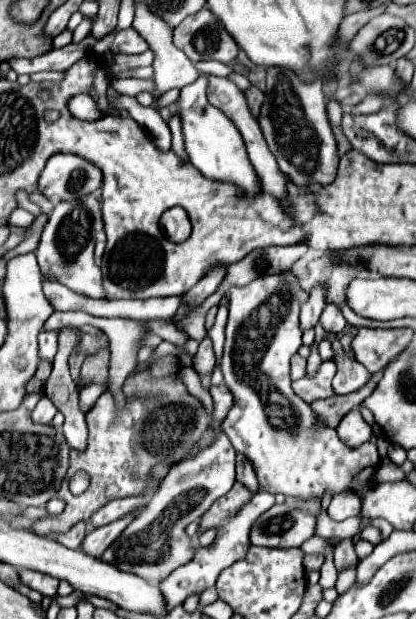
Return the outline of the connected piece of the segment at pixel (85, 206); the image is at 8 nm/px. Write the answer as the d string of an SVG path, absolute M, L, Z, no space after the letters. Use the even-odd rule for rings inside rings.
M87 195L77 201L61 201L55 205L53 213L49 215L47 225L43 227L39 247L35 251L37 261L41 261L41 273L45 279L53 279L71 291L81 295L103 299L103 283L101 283L101 269L95 265L93 249L95 249L95 233L103 229L101 221L101 203Z

